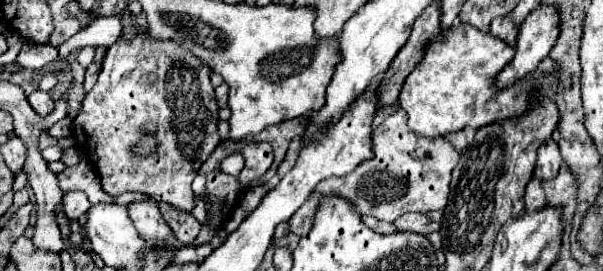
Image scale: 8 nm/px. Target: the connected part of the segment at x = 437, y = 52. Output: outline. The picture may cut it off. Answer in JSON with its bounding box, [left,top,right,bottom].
[398,23,532,137]

